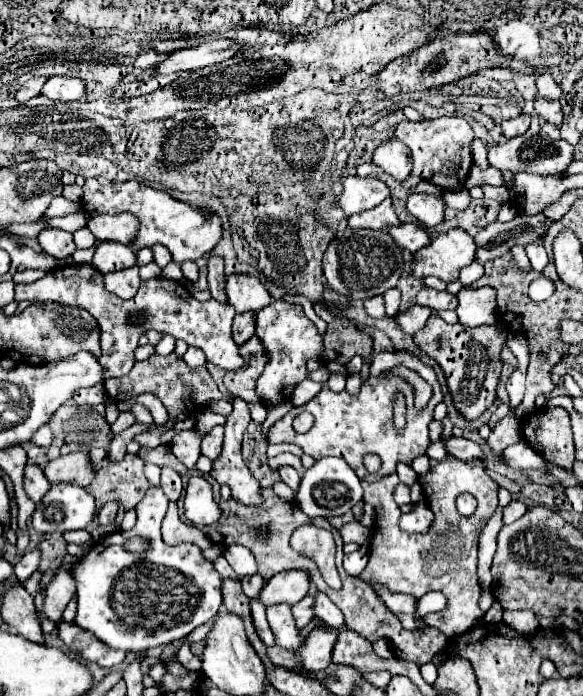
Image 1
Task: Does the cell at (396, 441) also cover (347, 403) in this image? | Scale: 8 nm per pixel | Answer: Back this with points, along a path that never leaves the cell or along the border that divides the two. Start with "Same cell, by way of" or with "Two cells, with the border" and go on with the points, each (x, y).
Same cell, by way of (370, 432)

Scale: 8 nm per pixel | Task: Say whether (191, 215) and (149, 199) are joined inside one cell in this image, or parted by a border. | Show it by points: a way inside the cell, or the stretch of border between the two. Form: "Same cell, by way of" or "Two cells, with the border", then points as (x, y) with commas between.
Same cell, by way of (172, 221)

